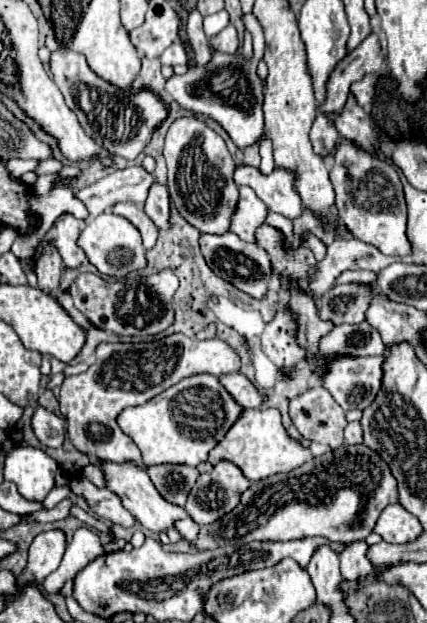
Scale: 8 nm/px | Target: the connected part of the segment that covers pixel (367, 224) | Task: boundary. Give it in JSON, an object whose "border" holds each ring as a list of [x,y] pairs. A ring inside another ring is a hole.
{"border":[[[342,139],[334,153],[330,181],[336,189],[336,211],[340,221],[354,237],[378,247],[386,255],[408,255],[410,241],[406,237],[406,201],[402,183],[392,165],[374,153],[358,149],[354,141]]]}

